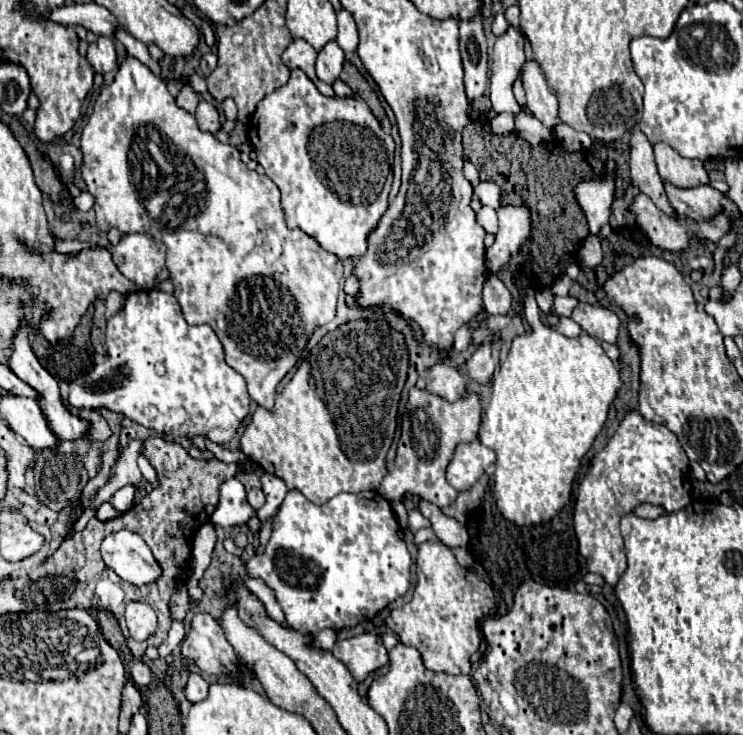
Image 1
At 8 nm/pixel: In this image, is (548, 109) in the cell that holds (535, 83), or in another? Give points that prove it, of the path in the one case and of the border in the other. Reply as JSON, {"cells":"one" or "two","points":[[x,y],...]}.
{"cells":"one","points":[[539,105]]}

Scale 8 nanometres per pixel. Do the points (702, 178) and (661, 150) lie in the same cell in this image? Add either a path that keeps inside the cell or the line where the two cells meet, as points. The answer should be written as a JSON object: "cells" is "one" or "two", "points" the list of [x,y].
{"cells":"one","points":[[678,166]]}

